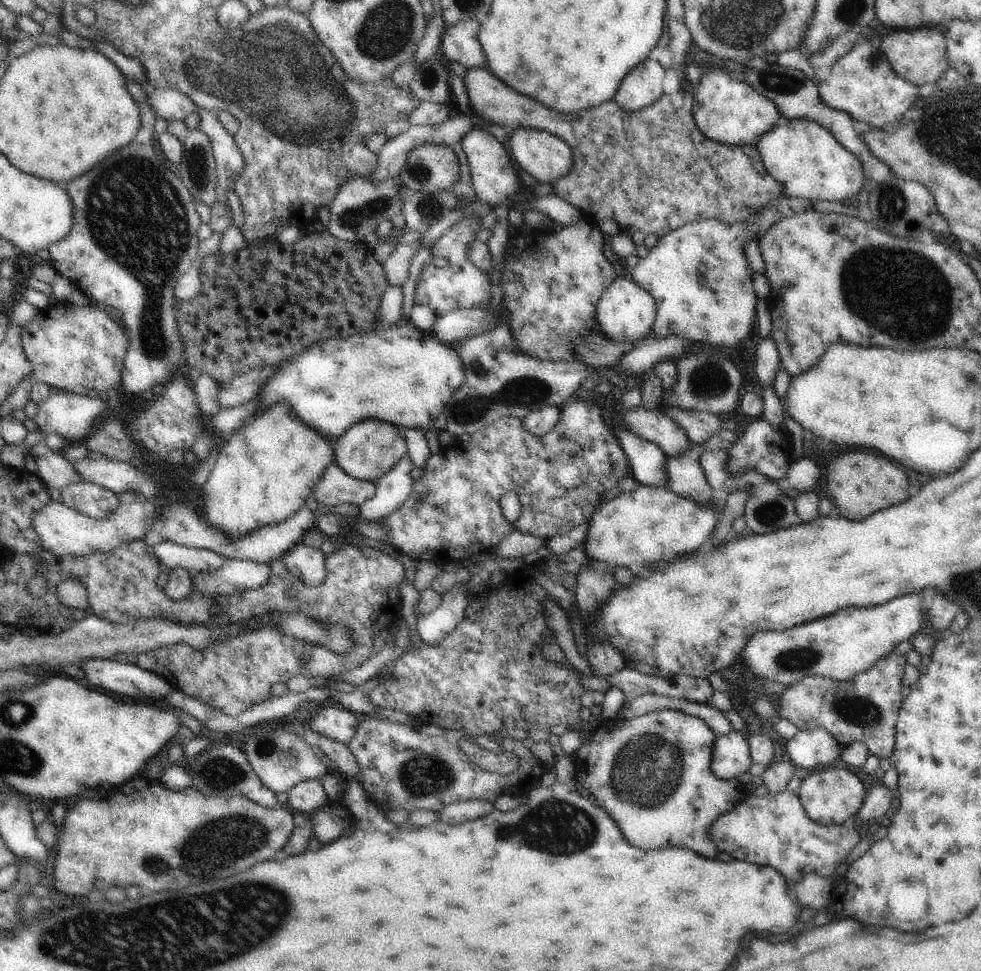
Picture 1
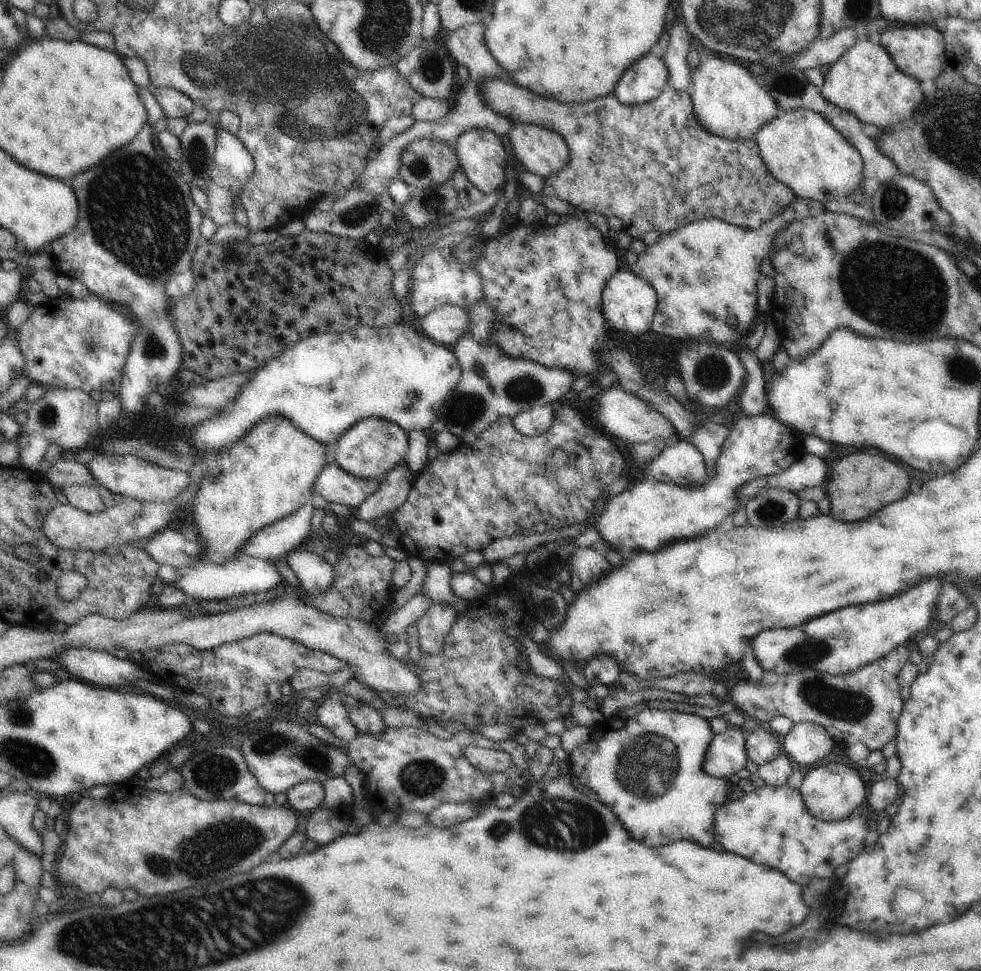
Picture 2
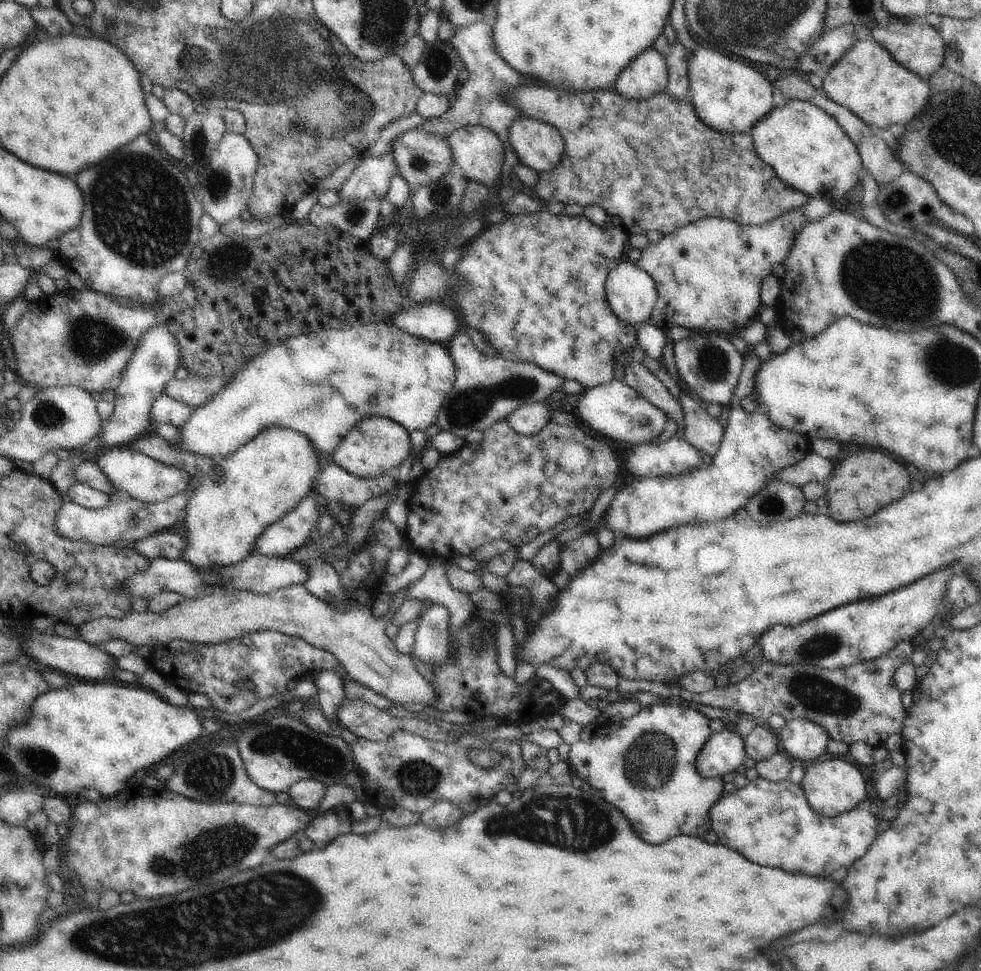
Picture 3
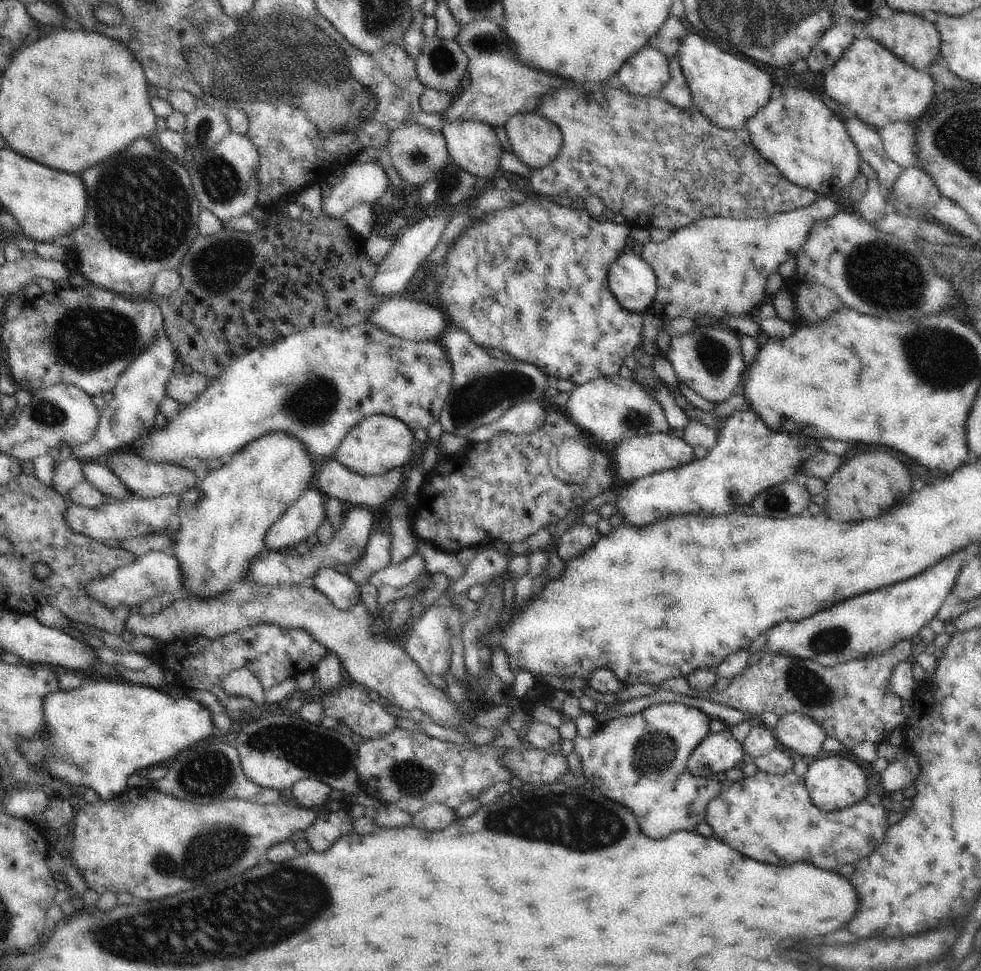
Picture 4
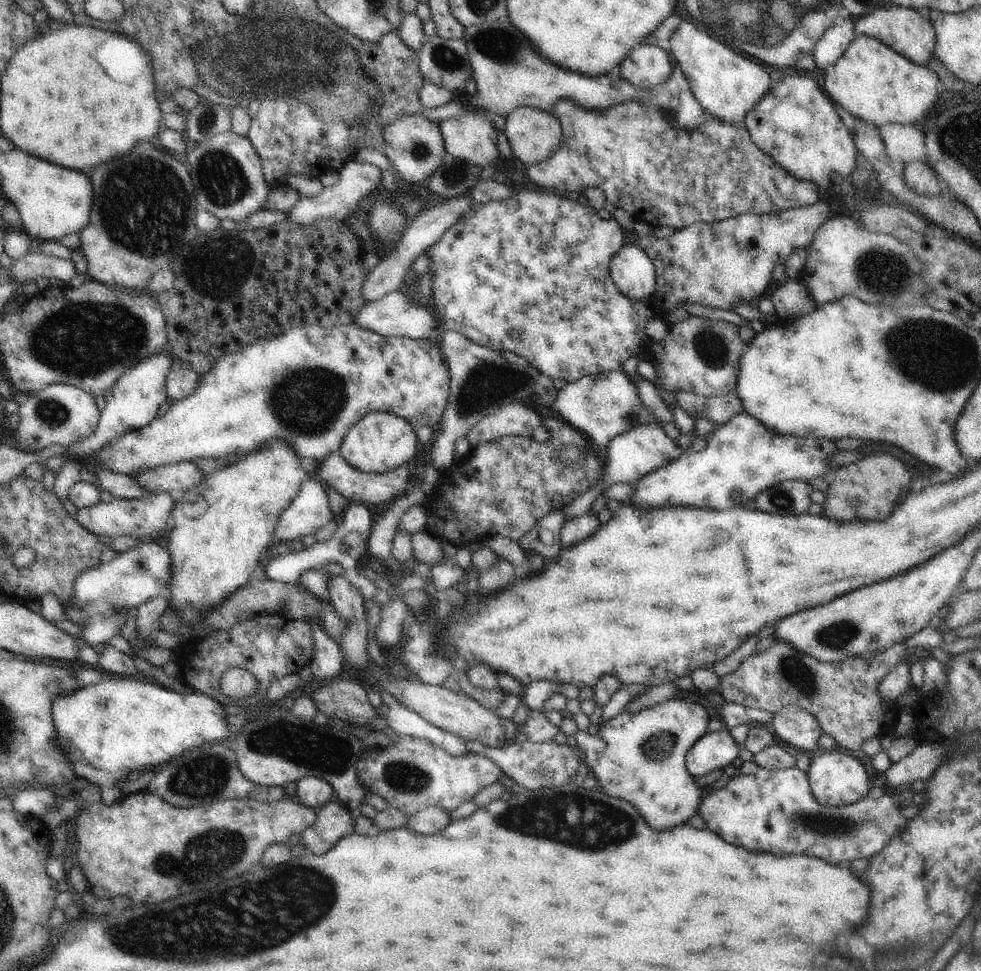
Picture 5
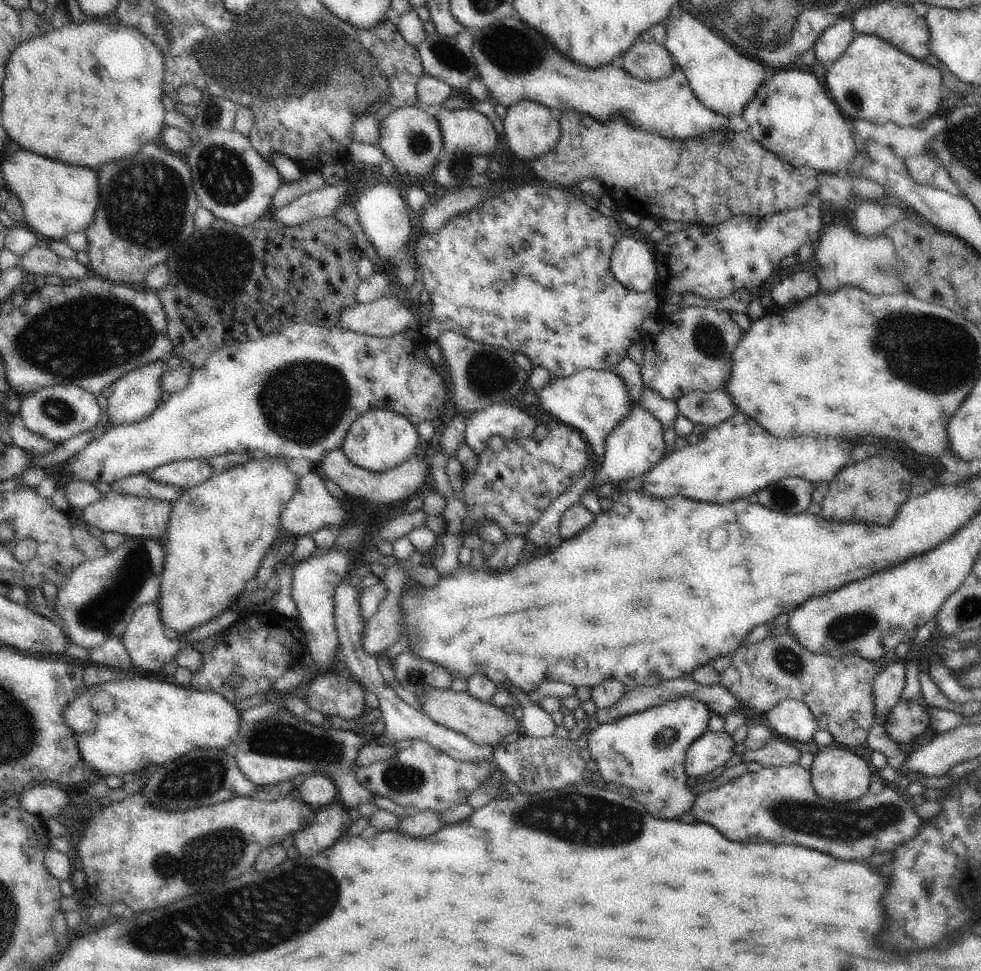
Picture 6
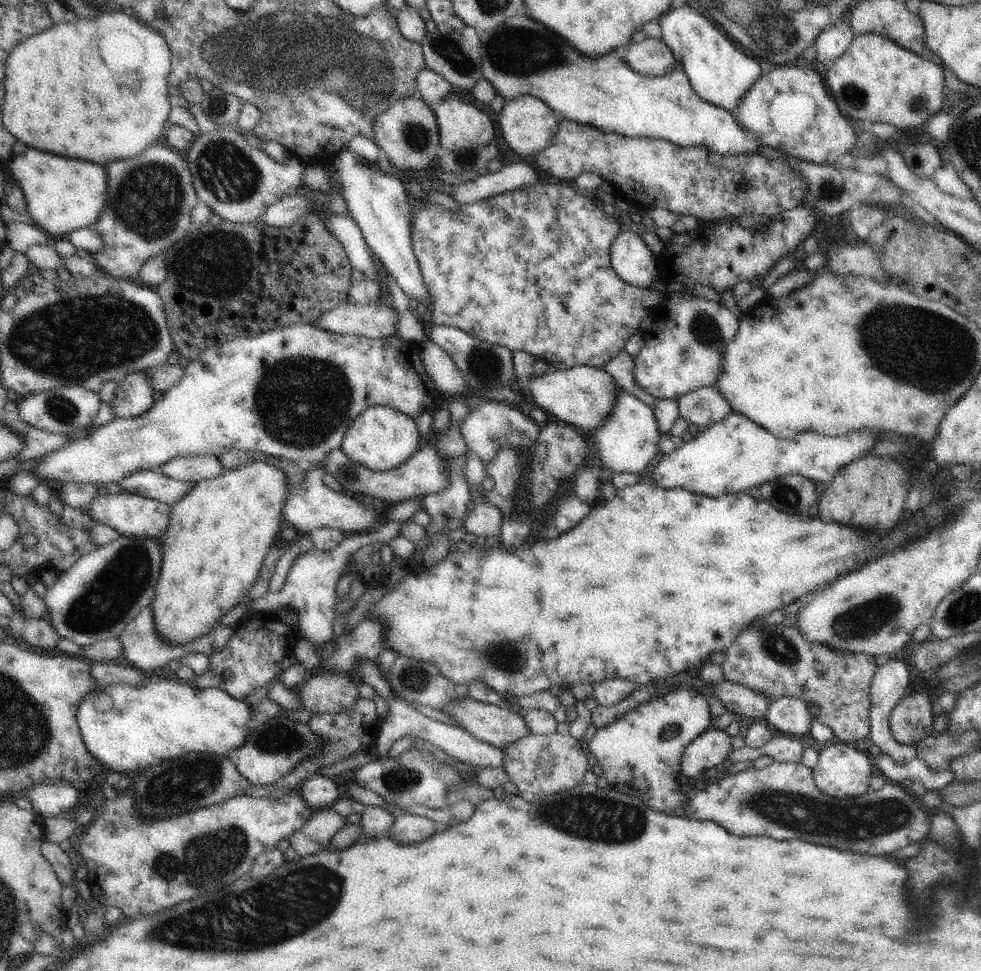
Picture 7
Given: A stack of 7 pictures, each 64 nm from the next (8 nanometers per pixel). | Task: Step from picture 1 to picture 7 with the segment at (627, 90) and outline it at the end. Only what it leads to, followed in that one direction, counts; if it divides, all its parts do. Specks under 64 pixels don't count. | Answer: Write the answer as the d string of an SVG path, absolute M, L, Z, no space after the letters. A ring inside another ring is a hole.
M652 37L641 42L631 43L625 57L626 64L638 74L652 78L666 76L679 67L674 54L670 52L663 39L656 40Z

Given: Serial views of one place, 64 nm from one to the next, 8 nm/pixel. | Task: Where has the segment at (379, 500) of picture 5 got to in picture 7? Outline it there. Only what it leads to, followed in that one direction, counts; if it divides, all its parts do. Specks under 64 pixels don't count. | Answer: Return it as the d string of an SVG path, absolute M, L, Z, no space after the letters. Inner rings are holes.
M434 440L416 451L404 464L387 471L372 472L365 466L354 464L341 448L332 450L321 465L326 473L331 474L340 483L347 494L353 496L363 494L389 503L419 499L422 501L422 498L428 494L442 492L450 486L450 478L448 478L450 460L438 456L438 448Z

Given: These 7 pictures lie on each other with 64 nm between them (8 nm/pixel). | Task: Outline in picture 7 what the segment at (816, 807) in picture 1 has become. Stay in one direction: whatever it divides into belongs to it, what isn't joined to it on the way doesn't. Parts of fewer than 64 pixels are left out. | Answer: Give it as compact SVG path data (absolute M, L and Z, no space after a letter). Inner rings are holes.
M834 741L827 749L819 752L818 762L813 768L815 786L833 799L858 798L871 789L870 778L876 773L872 758L853 745Z

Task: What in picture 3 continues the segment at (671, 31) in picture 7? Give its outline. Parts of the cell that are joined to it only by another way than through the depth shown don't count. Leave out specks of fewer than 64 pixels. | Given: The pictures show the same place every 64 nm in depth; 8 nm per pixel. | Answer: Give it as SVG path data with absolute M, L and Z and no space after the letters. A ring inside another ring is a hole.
M698 41L698 48L690 54L688 51L687 56L690 102L694 106L695 114L709 128L716 130L718 133L734 135L745 133L750 135L757 122L764 119L773 110L772 84L752 66L722 55L718 50L700 41Z

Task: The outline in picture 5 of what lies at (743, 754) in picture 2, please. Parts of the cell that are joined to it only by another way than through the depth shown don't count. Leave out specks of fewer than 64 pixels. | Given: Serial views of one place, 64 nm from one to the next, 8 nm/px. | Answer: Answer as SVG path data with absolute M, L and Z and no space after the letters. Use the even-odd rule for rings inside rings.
M728 728L706 733L686 755L686 768L695 778L722 770L740 756L740 749Z

